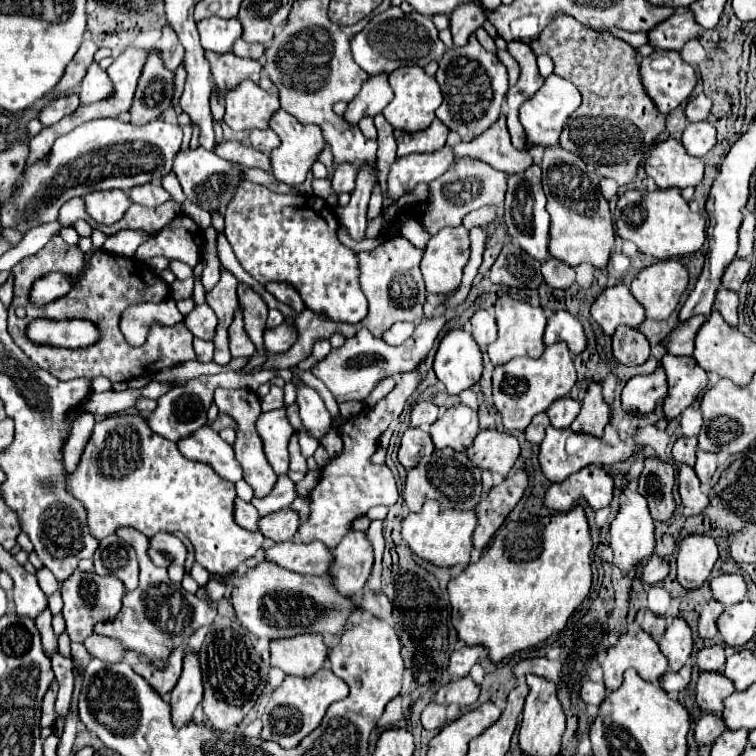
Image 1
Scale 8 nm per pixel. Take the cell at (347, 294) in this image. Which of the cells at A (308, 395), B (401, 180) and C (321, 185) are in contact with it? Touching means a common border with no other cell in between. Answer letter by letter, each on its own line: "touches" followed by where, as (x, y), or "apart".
A: apart
B: apart
C: touches (319, 197)

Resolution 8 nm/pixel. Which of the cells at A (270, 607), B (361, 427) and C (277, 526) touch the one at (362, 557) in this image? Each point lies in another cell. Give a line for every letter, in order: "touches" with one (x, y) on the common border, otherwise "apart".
A: touches (338, 590)
B: touches (342, 538)
C: apart

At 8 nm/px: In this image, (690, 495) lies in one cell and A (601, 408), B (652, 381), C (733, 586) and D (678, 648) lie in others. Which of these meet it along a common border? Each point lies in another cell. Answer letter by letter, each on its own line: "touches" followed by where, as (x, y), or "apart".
A: apart
B: apart
C: apart
D: apart

